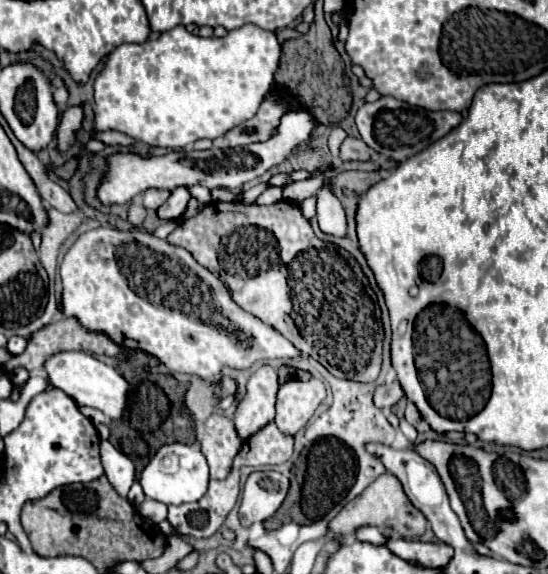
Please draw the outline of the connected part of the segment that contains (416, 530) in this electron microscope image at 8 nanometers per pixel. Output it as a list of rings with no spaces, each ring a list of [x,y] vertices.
[[[389,472],[381,474],[367,490],[351,500],[331,522],[329,530],[335,534],[335,540],[345,538],[349,532],[357,530],[359,526],[391,526],[395,532],[399,532],[403,538],[419,538],[427,528],[427,518],[409,502],[409,498],[403,492],[401,482]]]

